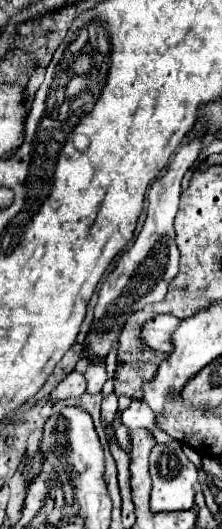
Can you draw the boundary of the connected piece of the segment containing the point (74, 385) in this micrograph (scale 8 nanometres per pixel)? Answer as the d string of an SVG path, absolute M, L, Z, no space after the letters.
M73 370L63 382L59 382L59 386L51 392L51 402L61 402L61 400L67 400L69 396L81 396L85 392L85 376L83 372L79 370Z

